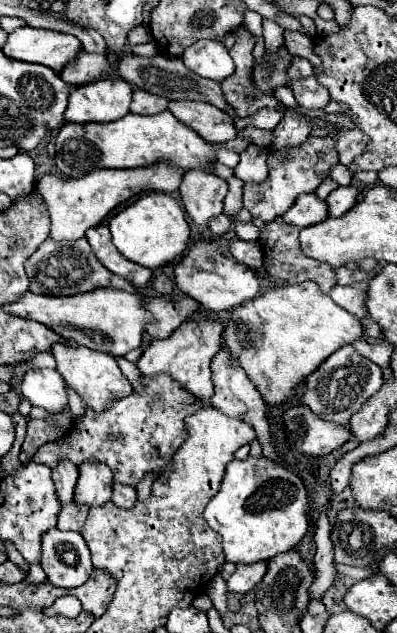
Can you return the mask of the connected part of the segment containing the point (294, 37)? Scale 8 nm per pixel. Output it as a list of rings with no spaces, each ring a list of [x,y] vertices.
[[[285,32],[285,46],[287,50],[293,54],[293,56],[301,56],[301,58],[307,58],[315,72],[321,72],[321,58],[313,52],[313,42],[305,36],[305,34],[299,34],[299,32]]]

